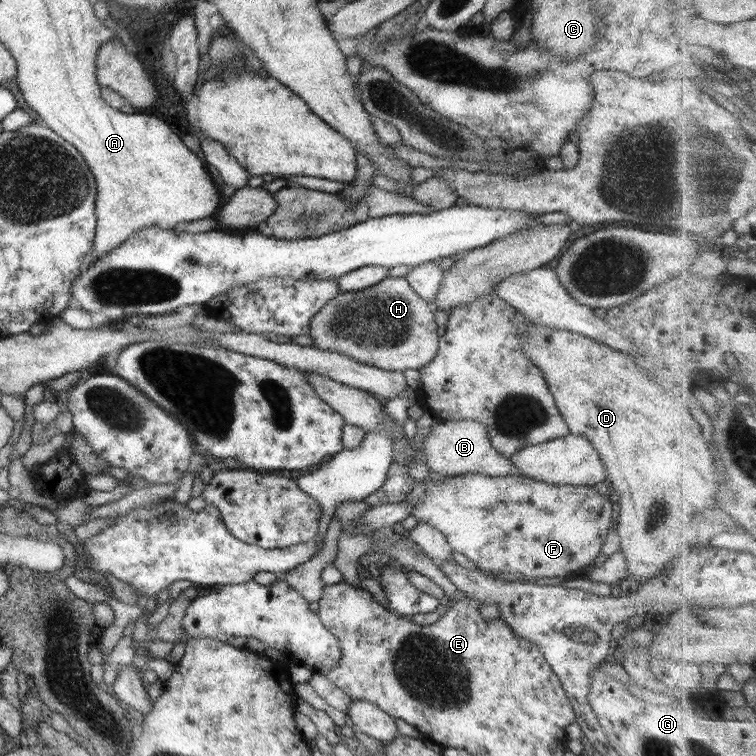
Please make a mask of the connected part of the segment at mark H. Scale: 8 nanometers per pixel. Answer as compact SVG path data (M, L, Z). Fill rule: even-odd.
M404 275L385 278L376 286L366 287L366 290L340 291L336 298L326 302L322 310L318 310L318 314L310 320L309 335L312 346L322 351L346 355L362 365L370 365L386 371L404 372L408 369L419 371L435 358L440 346L438 328L433 307L412 290L407 275Z

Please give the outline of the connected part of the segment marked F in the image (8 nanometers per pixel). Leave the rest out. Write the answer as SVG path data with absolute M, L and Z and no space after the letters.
M468 473L446 477L439 485L416 482L402 501L413 502L410 514L437 528L447 538L452 550L468 557L477 570L518 573L525 580L568 578L584 573L601 555L600 548L606 542L610 522L616 517L614 499L600 494L594 487L548 484L520 474L491 477Z

